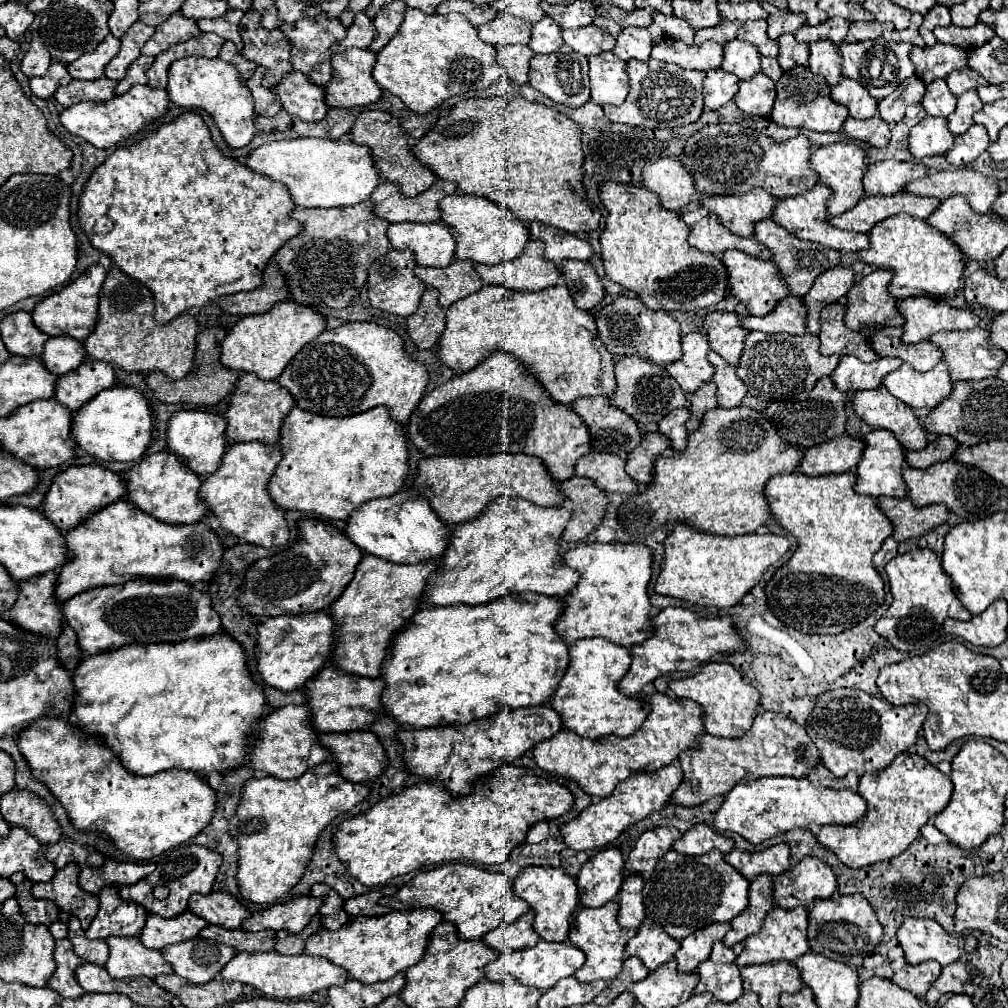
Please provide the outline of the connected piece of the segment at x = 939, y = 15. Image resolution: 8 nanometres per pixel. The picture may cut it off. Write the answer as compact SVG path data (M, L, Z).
M934 6L926 16L924 16L924 22L920 26L920 36L924 38L926 46L934 46L936 44L936 36L934 36L934 28L936 26L950 26L950 10L946 6Z

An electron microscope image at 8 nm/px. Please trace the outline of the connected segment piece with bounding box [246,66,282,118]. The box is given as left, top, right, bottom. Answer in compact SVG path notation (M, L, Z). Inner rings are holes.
M258 66L256 72L252 74L252 78L246 82L246 86L250 88L250 92L252 92L252 96L254 96L254 110L256 110L256 114L258 114L258 116L272 118L272 116L276 116L276 114L280 112L282 106L280 106L278 98L276 98L268 88L264 88L264 86L260 84L262 76L264 76L264 68Z

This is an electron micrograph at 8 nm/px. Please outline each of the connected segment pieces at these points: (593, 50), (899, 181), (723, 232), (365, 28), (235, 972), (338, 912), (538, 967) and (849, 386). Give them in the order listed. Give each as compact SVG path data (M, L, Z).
M586 26L586 28L576 28L576 30L562 30L564 44L568 44L572 50L576 50L582 56L592 56L600 54L604 50L614 48L614 38L606 34L602 28L596 26Z
M884 160L868 166L864 174L864 194L866 196L892 196L904 190L904 184L926 176L926 168L918 162L898 162Z
M714 214L704 216L700 222L696 222L690 228L688 244L692 244L692 248L696 248L700 252L708 252L708 254L714 254L714 256L720 256L724 250L740 250L740 252L746 252L746 254L760 258L760 260L772 258L770 250L766 250L754 238L734 236L724 226L720 226L720 222Z
M360 12L360 14L356 14L352 26L346 30L346 38L344 38L342 42L334 44L330 50L332 50L332 52L342 52L342 50L348 48L348 46L368 48L370 42L372 42L372 38L374 38L374 34L376 34L376 32L374 32L372 20L370 20L364 12Z
M276 950L270 952L258 952L258 954L250 954L250 952L238 952L228 966L222 968L220 976L228 982L238 980L244 984L254 986L256 990L264 992L270 998L278 998L278 1000L294 1000L294 998L302 998L302 996L310 996L322 988L330 988L330 986L340 986L348 980L348 972L332 962L328 962L326 958L318 958L318 956L308 956L308 954L300 954L300 956L284 956L278 954Z
M314 884L310 894L324 900L324 904L320 906L320 918L324 928L336 930L350 920L350 916L344 912L344 898L336 890L328 888L328 884Z
M540 940L534 948L528 948L528 950L518 950L518 952L512 952L512 954L504 954L500 956L500 962L498 958L494 962L490 962L486 966L486 978L488 980L496 980L500 982L506 974L512 974L516 976L522 984L526 986L534 986L538 990L550 990L558 980L566 978L566 976L572 976L576 974L576 970L584 964L584 952L580 952L580 948L564 942L564 944L556 944L556 942L544 942Z
M842 356L840 364L832 372L832 382L842 392L870 390L878 388L882 384L882 378L900 366L902 366L900 358L880 358L876 362L864 364L854 356Z

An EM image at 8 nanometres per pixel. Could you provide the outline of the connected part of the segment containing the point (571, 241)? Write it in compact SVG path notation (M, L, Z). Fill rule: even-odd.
M532 222L528 226L530 230L530 238L536 238L540 242L544 242L546 246L546 258L554 264L558 264L560 260L588 260L592 256L592 248L586 240L572 236L568 232L560 232L556 228L544 226L540 222Z

